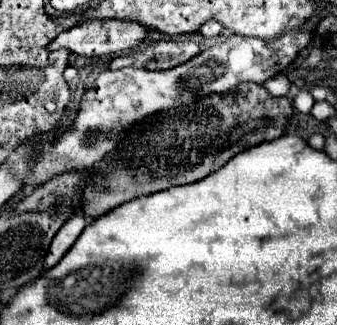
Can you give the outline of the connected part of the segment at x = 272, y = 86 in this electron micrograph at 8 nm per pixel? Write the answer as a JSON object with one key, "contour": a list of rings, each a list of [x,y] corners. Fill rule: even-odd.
{"contour":[[[277,75],[277,77],[271,77],[271,79],[267,79],[265,83],[263,83],[263,87],[273,95],[273,97],[283,97],[283,95],[287,95],[287,91],[289,91],[289,79],[285,77],[285,75]]]}

